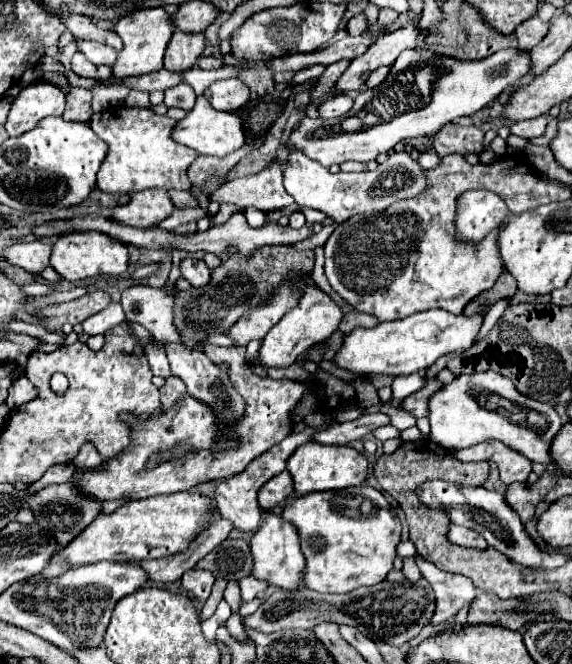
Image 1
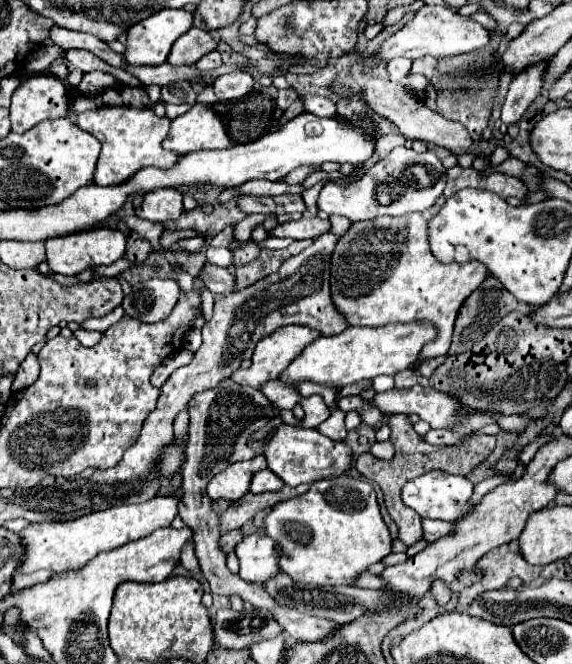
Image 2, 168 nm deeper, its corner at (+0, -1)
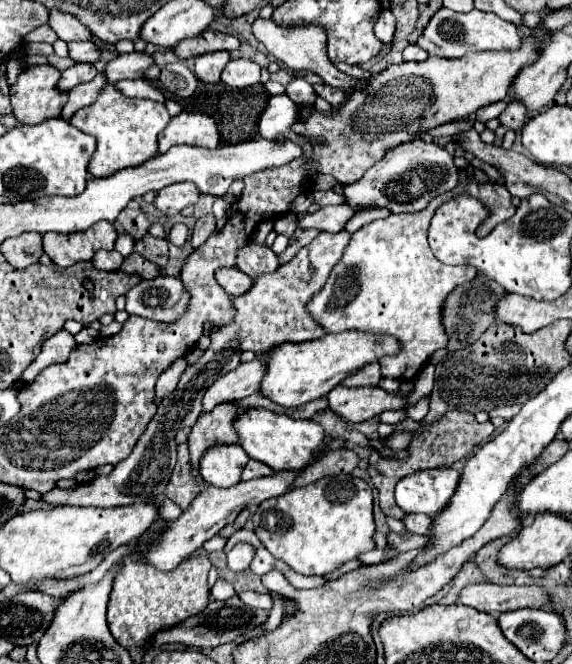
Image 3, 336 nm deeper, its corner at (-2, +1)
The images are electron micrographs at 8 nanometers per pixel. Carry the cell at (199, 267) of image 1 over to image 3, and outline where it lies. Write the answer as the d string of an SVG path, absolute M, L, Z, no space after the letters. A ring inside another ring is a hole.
M237 267L231 269L217 269L215 271L215 279L217 283L231 295L231 297L239 297L243 293L247 293L253 285L253 279L249 275L245 275L243 271L239 271Z

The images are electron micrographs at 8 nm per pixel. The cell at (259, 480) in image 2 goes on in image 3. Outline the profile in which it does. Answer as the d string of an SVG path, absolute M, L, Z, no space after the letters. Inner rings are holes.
M249 459L247 461L247 467L243 469L243 475L241 479L247 481L247 479L255 479L255 477L265 477L265 475L271 475L273 469L269 465L263 465L261 461L255 461L255 459Z

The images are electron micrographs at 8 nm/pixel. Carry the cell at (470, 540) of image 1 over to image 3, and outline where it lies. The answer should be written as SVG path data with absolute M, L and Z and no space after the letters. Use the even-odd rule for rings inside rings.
M405 515L403 517L403 525L407 527L407 531L411 533L419 533L419 535L425 535L427 529L431 527L431 517L425 517L425 515Z

